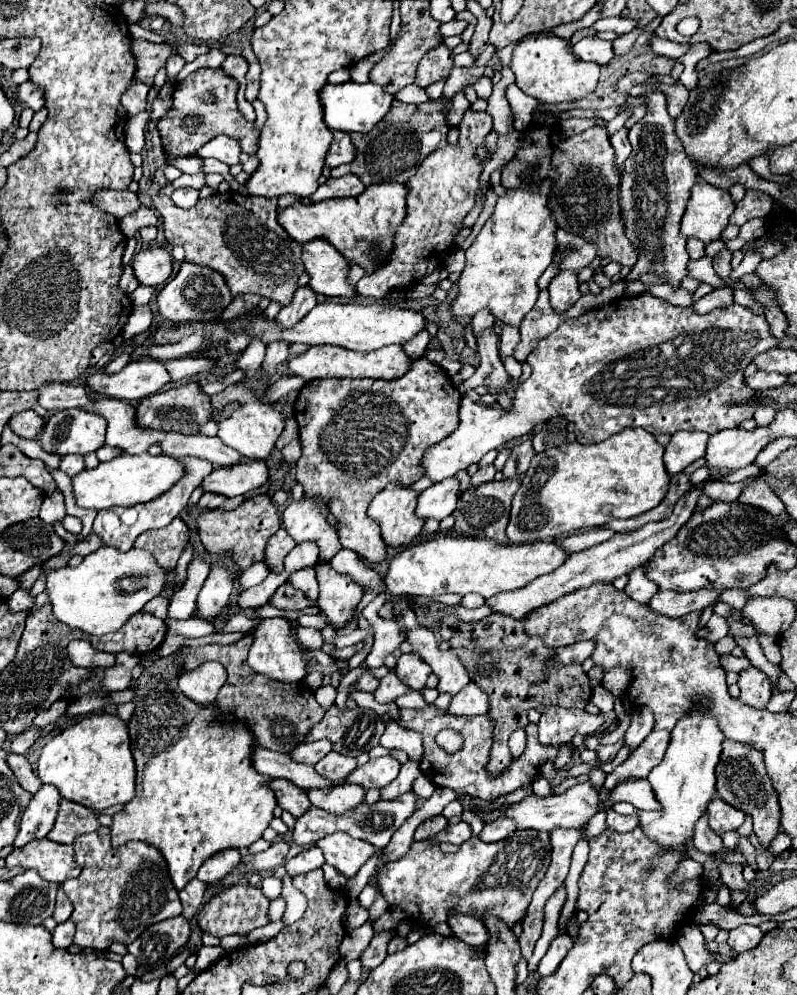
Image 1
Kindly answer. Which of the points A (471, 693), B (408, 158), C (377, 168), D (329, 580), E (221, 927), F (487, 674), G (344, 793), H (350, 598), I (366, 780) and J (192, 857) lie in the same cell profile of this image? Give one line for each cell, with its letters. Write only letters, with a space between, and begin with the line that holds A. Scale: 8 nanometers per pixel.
A
B C
D H
E
F
G
I
J

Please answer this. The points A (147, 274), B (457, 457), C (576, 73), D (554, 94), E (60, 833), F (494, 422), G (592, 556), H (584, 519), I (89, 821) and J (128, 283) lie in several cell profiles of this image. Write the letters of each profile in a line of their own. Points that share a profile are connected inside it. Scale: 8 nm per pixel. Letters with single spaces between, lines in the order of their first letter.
A
B F
C D
E I
G
H
J

